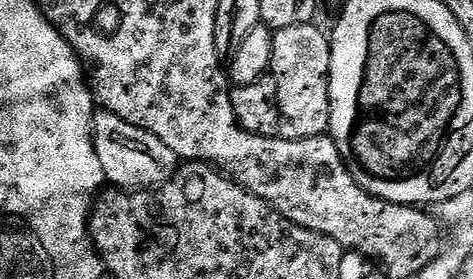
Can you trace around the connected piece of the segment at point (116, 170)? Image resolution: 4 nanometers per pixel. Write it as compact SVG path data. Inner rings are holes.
M104 110L94 115L93 141L106 181L114 189L130 194L160 188L176 174L179 167L179 157L166 144L159 142L155 134L139 126L131 126L131 122L123 122L123 118Z

